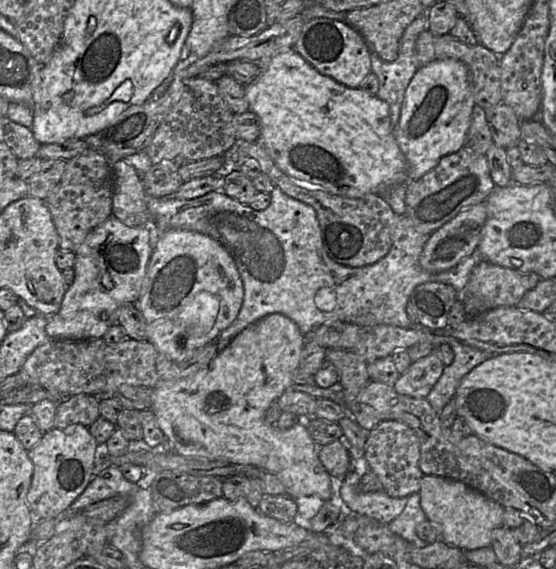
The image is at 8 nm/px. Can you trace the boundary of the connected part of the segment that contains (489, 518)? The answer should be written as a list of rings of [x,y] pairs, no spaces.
[[[424,474],[418,493],[427,520],[440,527],[441,539],[462,550],[490,546],[492,531],[503,526],[504,507],[461,481]]]

